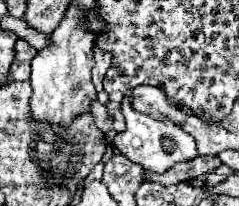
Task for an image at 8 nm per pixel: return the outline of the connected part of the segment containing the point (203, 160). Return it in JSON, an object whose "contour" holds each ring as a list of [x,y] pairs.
{"contour":[[[198,155],[196,159],[172,165],[172,169],[164,171],[164,173],[146,171],[144,179],[146,181],[158,181],[162,185],[172,185],[172,183],[178,183],[178,181],[186,181],[186,179],[192,179],[192,177],[206,175],[206,173],[214,171],[216,167],[220,167],[220,165],[222,163],[218,161],[218,157],[202,157],[202,155]]]}

